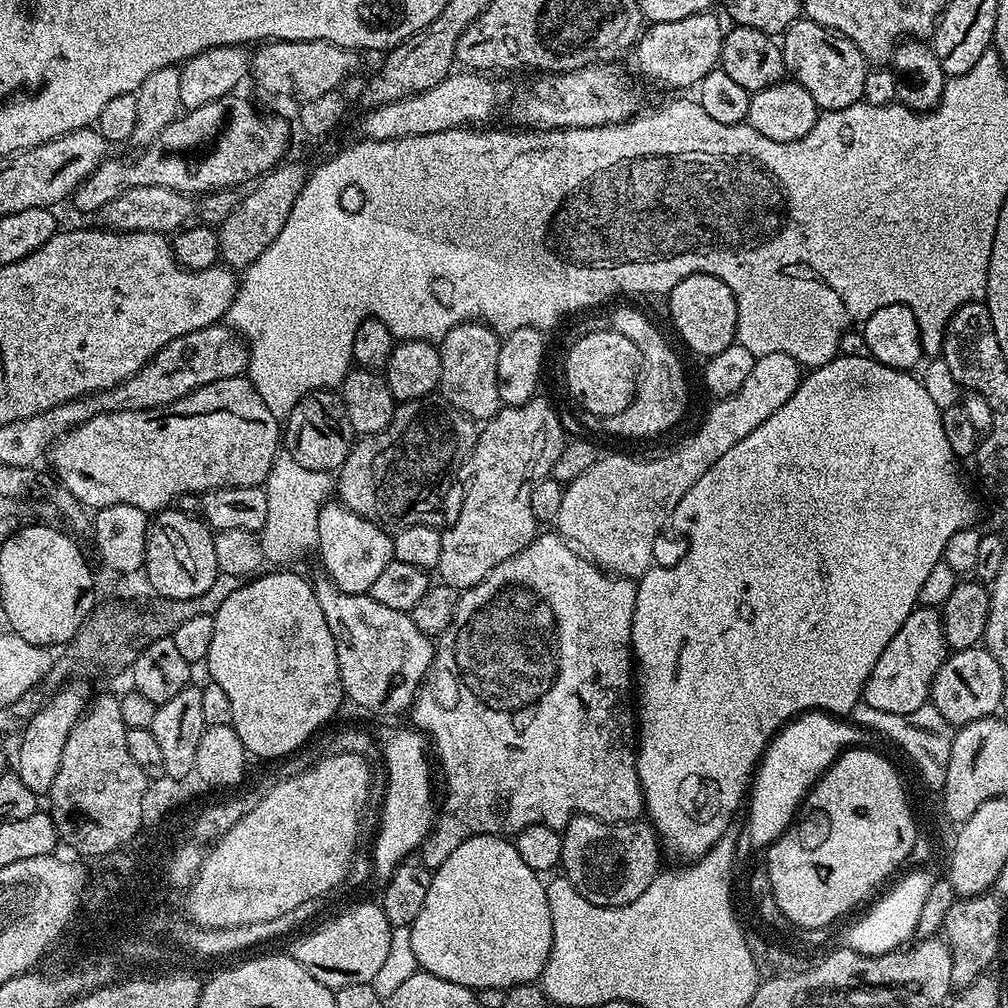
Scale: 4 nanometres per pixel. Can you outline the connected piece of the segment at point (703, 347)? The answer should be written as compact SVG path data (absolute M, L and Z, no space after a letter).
M695 272L682 282L672 287L672 293L666 301L667 307L672 307L672 320L680 331L680 336L700 355L707 358L718 354L718 350L726 350L737 339L736 299L726 286L716 276L705 272Z

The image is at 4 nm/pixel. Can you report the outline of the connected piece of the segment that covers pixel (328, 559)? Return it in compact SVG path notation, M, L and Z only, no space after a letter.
M339 502L325 504L320 512L318 538L318 553L320 552L320 560L325 568L323 571L346 594L363 596L371 593L378 574L382 574L382 570L386 570L386 566L394 558L392 536L379 524L354 514L345 504Z

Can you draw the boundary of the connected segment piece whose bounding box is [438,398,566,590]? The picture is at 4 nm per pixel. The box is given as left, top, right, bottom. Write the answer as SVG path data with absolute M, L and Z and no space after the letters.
M533 398L525 404L510 404L479 429L476 447L470 453L470 464L476 473L464 492L464 501L456 512L456 521L441 531L442 558L438 569L439 579L457 590L472 588L482 582L506 558L514 558L538 535L538 521L531 509L531 490L538 480L552 476L552 467L566 443L560 416L541 398Z

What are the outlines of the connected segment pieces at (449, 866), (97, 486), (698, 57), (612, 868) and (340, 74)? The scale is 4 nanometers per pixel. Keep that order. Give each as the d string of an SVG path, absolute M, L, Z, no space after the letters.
M472 835L462 842L458 850L432 872L426 902L410 927L417 965L438 978L446 978L446 982L458 982L473 990L507 990L515 984L539 981L552 952L552 915L545 881L522 862L515 843L503 835Z
M242 375L202 386L161 408L104 412L90 418L52 445L50 460L52 456L55 479L85 509L99 510L115 504L129 504L155 514L167 509L175 496L184 496L187 492L203 494L211 488L263 485L281 448L281 421L270 414L270 406L262 402L247 375Z
M711 11L699 12L690 18L678 18L678 22L652 24L640 36L634 48L641 70L650 79L660 84L669 84L672 88L699 85L701 78L721 63L720 51L726 28L720 25L718 17L712 15Z
M577 814L562 829L560 868L586 902L617 908L634 902L650 886L662 868L660 852L662 848L651 823L609 822Z
M274 40L264 42L250 56L250 76L256 79L256 84L264 92L272 96L285 96L288 100L303 102L308 99L321 97L341 87L343 80L356 68L357 53L351 48L343 48L325 40Z

